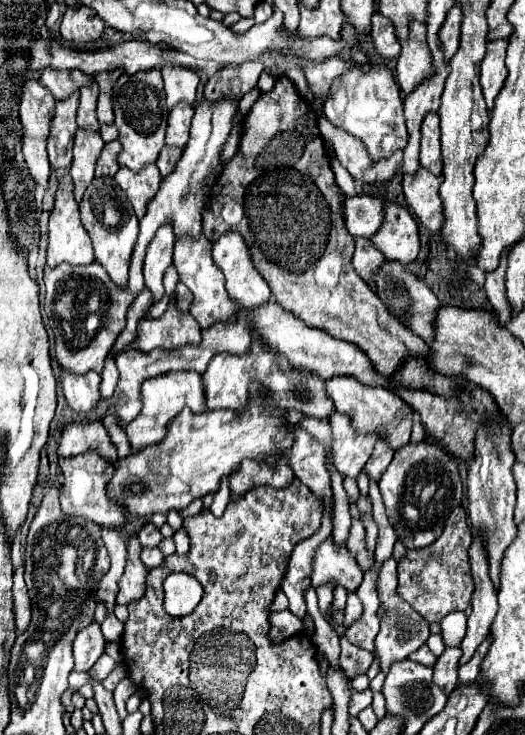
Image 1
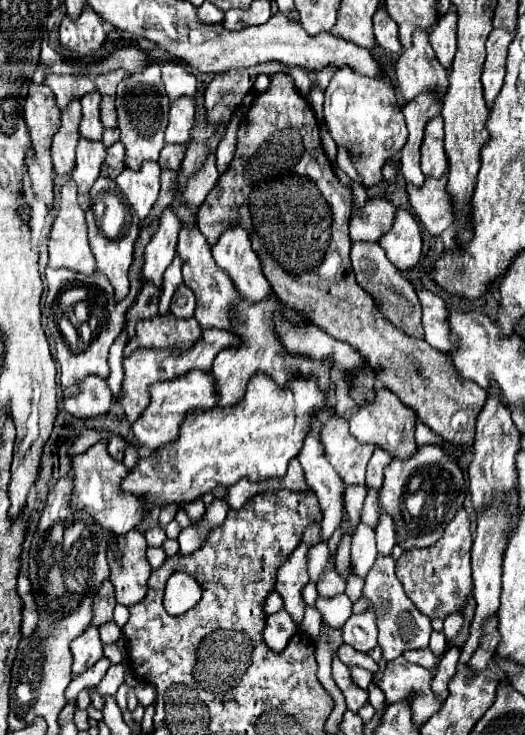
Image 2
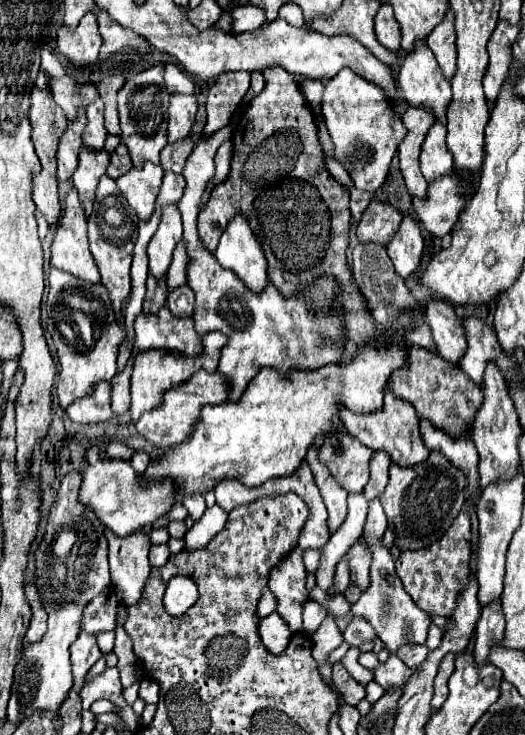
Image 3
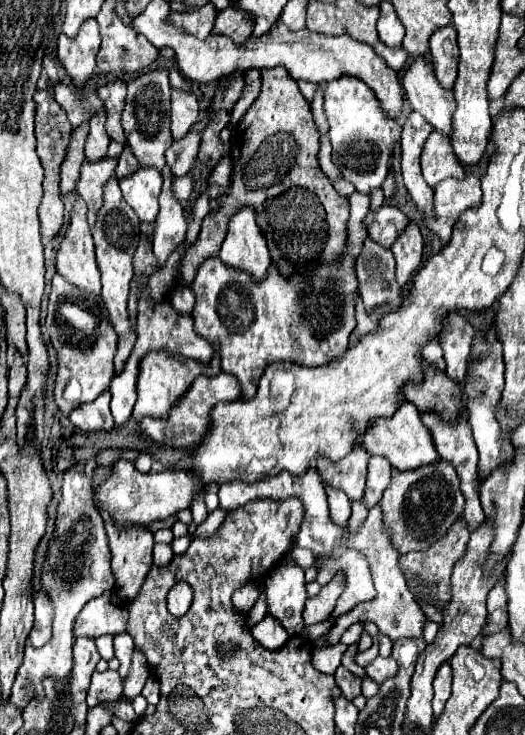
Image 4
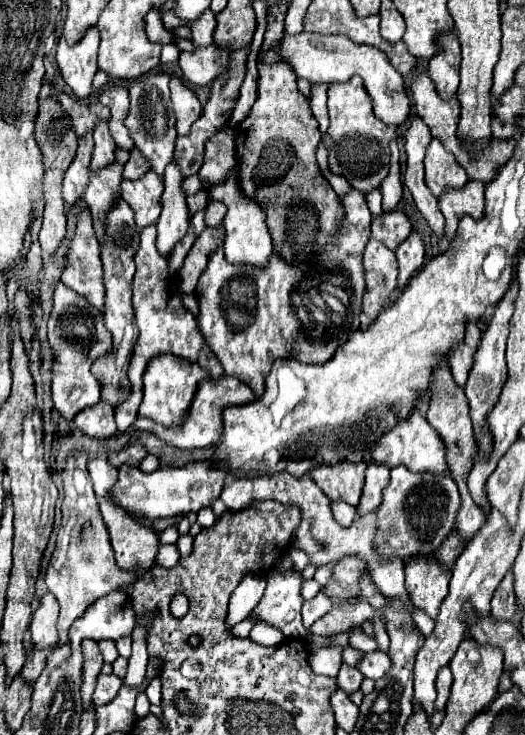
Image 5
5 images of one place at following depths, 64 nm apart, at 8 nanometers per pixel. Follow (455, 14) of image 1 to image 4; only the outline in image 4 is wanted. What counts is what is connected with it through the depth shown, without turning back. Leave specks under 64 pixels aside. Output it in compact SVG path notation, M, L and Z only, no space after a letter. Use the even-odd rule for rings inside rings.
M452 24L438 28L430 36L430 56L440 84L444 88L452 88L458 68L458 44L456 30L452 28Z

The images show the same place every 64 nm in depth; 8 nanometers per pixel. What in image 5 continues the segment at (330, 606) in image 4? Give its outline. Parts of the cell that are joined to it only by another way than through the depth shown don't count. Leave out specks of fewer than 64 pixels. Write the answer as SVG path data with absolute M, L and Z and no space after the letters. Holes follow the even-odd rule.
M318 592L316 598L304 601L301 610L304 627L306 629L310 628L314 622L322 618L330 610L332 610L332 600L326 598L324 592Z

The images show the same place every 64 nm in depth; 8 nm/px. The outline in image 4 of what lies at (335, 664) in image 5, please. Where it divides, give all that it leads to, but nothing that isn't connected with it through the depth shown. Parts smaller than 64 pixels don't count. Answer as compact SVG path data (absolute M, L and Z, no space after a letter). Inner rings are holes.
M342 642L330 646L330 648L322 648L316 650L312 654L312 664L316 670L324 672L324 674L334 674L334 670L340 666L340 658L346 652L346 646Z

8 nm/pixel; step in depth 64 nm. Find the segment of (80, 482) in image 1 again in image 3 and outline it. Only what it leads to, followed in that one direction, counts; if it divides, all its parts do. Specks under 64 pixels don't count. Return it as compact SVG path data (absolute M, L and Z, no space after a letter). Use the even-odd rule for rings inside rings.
M98 442L86 452L78 500L80 504L92 508L106 528L114 530L114 534L118 536L126 536L146 524L152 524L156 518L164 516L170 510L170 506L174 504L174 486L170 486L172 482L166 480L152 482L148 488L142 488L138 484L138 474L132 470L130 462L108 458L104 454L104 446L106 442Z

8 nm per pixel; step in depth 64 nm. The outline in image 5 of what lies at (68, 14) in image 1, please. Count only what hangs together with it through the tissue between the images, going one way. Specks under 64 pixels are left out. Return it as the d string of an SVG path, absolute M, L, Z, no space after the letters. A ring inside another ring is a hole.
M90 28L80 42L70 46L64 38L58 40L56 62L62 78L68 82L72 92L80 98L88 98L92 92L92 78L96 74L96 54L98 54L100 34L98 28Z

